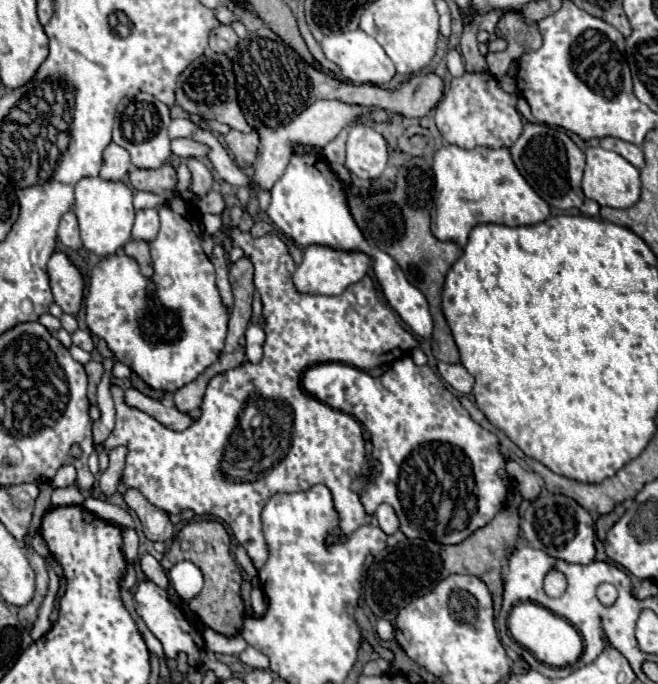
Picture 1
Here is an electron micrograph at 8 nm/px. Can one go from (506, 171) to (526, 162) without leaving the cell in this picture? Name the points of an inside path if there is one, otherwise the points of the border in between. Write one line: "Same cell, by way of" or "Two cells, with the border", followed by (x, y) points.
Two cells, with the border (509, 148), (514, 165), (518, 168), (520, 175), (526, 179), (528, 185), (534, 189), (553, 211)

